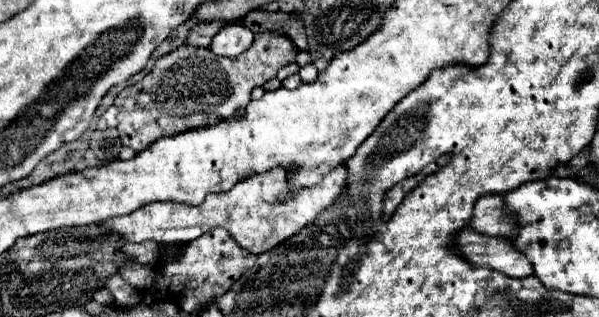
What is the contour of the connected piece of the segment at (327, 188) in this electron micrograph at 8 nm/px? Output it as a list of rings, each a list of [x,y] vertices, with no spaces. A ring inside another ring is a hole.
[[[346,166],[334,168],[334,174],[328,174],[322,184],[314,188],[302,188],[294,190],[288,184],[288,172],[282,168],[274,168],[266,174],[258,174],[250,178],[248,182],[236,184],[232,190],[224,194],[210,194],[200,206],[188,206],[188,204],[174,204],[174,202],[164,202],[164,204],[146,204],[132,212],[130,216],[124,218],[114,218],[104,222],[106,228],[114,228],[126,238],[128,242],[144,242],[144,240],[154,240],[158,244],[162,242],[182,242],[188,244],[190,240],[202,236],[204,232],[212,228],[226,228],[230,236],[238,242],[240,248],[252,252],[252,254],[262,254],[268,252],[270,248],[278,246],[282,240],[294,236],[298,228],[304,228],[322,208],[328,208],[338,194],[344,188],[346,180]],[[288,190],[294,192],[294,198],[282,200],[288,196]]]

